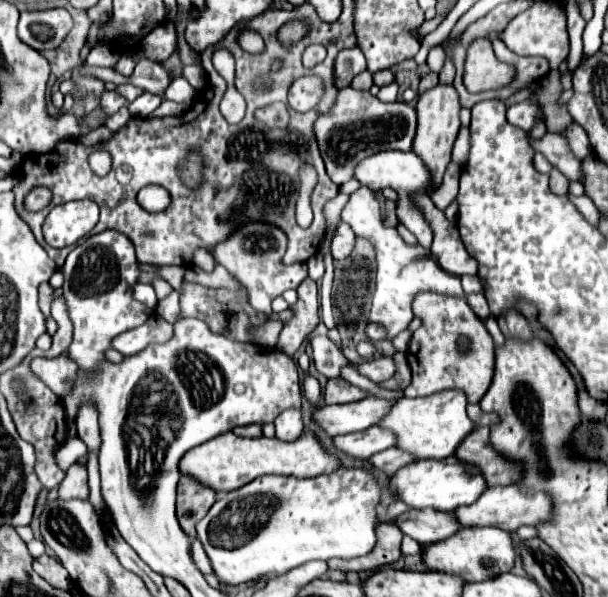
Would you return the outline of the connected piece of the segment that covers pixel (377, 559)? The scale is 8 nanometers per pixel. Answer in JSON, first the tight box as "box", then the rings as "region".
{"box":[328,522,404,572],"region":[[[382,522],[382,526],[378,526],[376,550],[372,550],[368,556],[360,556],[352,560],[328,560],[328,566],[332,570],[342,570],[342,572],[348,572],[348,570],[362,572],[362,570],[376,570],[376,568],[388,566],[400,558],[402,536],[404,534],[398,532],[394,524]]]}

